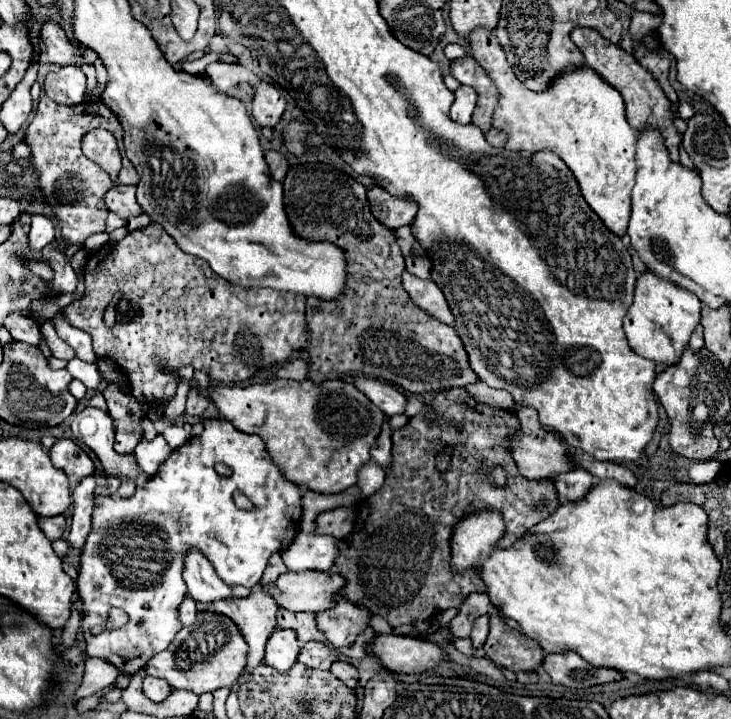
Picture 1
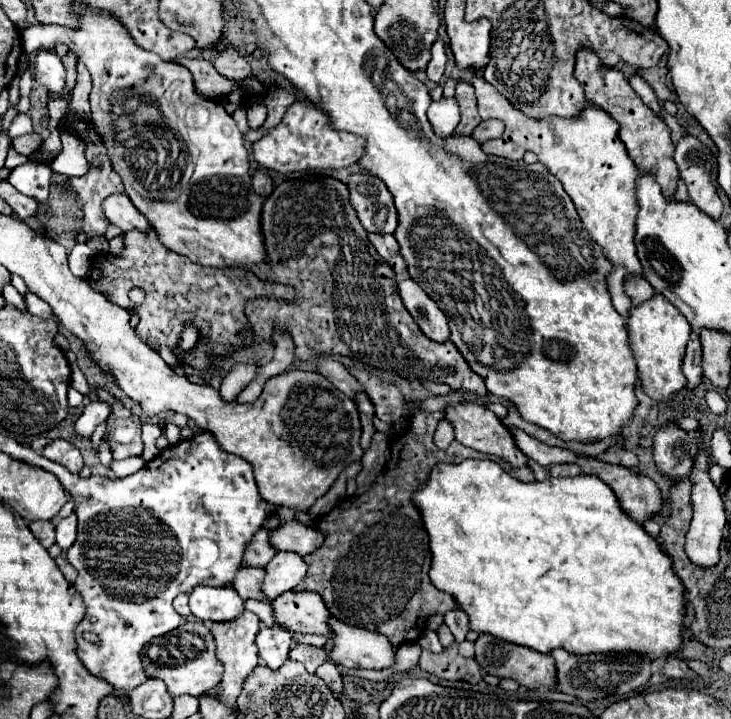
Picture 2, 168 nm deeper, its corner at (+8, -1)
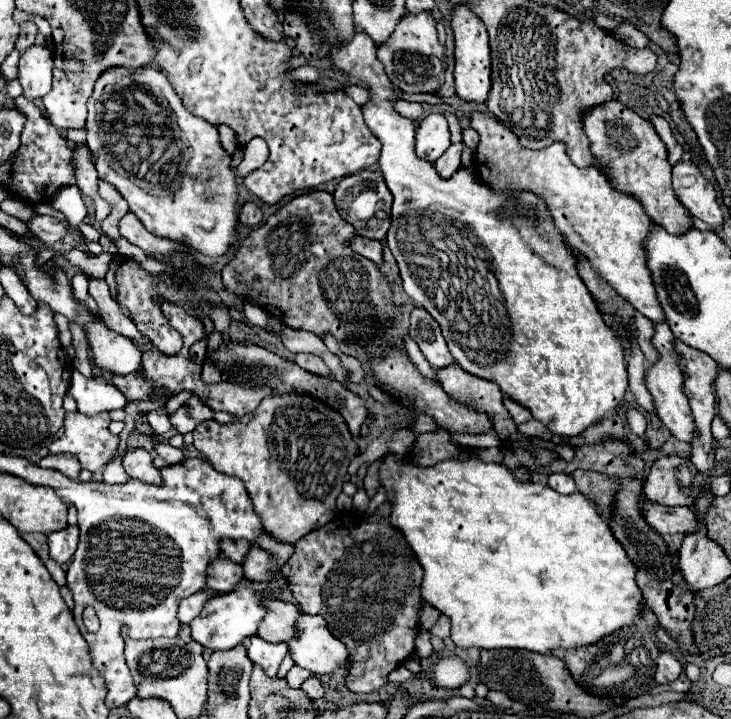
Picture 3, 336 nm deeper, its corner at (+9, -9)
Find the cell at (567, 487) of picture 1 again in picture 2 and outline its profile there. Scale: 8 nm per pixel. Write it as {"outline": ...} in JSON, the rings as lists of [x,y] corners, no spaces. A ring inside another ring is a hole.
{"outline":[[[557,464],[549,470],[549,476],[563,478],[563,476],[577,476],[579,472],[581,472],[581,468],[577,468],[577,464]]]}

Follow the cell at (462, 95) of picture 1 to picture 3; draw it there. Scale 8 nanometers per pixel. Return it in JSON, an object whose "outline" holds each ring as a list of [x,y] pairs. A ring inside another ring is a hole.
{"outline":[[[428,114],[416,132],[416,154],[428,162],[434,162],[450,146],[448,122],[442,114]]]}

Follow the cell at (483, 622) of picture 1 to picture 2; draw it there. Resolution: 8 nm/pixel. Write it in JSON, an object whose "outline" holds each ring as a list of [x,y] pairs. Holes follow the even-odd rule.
{"outline":[[[451,610],[451,612],[447,612],[445,616],[445,626],[453,632],[453,636],[455,636],[455,642],[463,642],[465,640],[465,636],[467,636],[467,632],[469,632],[469,628],[467,628],[467,616],[465,616],[465,612],[463,610]]]}

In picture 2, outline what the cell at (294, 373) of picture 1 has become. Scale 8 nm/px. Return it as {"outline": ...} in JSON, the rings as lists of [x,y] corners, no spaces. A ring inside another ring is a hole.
{"outline":[[[235,364],[233,366],[233,370],[225,376],[225,380],[223,380],[223,384],[221,384],[221,390],[219,390],[219,394],[221,394],[221,398],[227,402],[231,402],[233,398],[237,398],[237,394],[241,394],[243,392],[243,388],[255,378],[255,366],[251,366],[251,364]]]}

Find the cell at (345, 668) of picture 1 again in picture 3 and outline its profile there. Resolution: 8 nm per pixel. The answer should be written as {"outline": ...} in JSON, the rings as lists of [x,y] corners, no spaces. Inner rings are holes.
{"outline":[[[310,676],[310,678],[302,684],[302,690],[306,690],[306,694],[308,694],[312,700],[324,698],[324,686],[322,686],[322,682],[320,682],[316,676]]]}

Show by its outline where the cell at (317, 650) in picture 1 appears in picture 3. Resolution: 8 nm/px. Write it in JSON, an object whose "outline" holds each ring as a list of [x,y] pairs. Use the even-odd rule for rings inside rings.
{"outline":[[[294,664],[292,668],[290,668],[290,672],[286,674],[286,680],[288,680],[288,684],[292,686],[292,688],[300,688],[302,686],[302,682],[306,680],[306,678],[310,678],[312,674],[306,670],[306,668],[300,668],[298,664]]]}

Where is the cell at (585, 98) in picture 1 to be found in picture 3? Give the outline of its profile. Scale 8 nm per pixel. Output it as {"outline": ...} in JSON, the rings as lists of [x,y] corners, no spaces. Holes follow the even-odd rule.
{"outline":[[[474,112],[470,126],[480,134],[480,144],[476,148],[474,168],[484,184],[496,190],[530,190],[540,194],[552,212],[552,218],[568,242],[584,254],[596,272],[612,286],[624,300],[628,300],[640,314],[652,322],[664,320],[664,312],[656,298],[656,290],[646,268],[642,242],[650,228],[650,218],[646,216],[640,200],[632,194],[616,190],[612,180],[600,172],[598,164],[588,168],[576,168],[566,154],[564,144],[556,142],[542,150],[528,150],[494,116],[486,112]]]}

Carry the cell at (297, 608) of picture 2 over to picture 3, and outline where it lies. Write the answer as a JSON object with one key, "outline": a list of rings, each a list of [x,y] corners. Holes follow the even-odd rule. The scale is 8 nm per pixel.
{"outline":[[[268,602],[268,614],[258,624],[258,636],[266,642],[288,642],[288,636],[296,636],[296,620],[300,618],[300,608],[292,602]]]}

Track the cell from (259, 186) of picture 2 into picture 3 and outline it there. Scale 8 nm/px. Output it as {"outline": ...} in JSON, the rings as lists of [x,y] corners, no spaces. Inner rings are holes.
{"outline":[[[246,202],[240,210],[240,222],[248,226],[256,226],[262,222],[262,208],[256,202]]]}

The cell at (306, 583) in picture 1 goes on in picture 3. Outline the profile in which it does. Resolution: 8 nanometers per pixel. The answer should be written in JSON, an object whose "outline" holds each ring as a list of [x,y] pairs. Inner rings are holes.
{"outline":[[[220,556],[208,568],[208,586],[216,592],[232,592],[244,580],[242,566]]]}

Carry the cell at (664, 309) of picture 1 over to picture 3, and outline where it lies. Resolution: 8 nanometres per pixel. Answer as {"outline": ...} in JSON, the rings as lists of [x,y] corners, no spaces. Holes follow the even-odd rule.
{"outline":[[[662,320],[658,324],[654,324],[654,336],[652,336],[652,346],[658,352],[658,360],[652,364],[652,368],[646,372],[646,388],[654,398],[654,410],[656,416],[662,420],[662,424],[682,442],[690,442],[692,438],[692,412],[688,406],[688,398],[682,392],[682,372],[680,372],[680,356],[676,356],[674,352],[674,336],[672,330],[668,328],[668,322]]]}

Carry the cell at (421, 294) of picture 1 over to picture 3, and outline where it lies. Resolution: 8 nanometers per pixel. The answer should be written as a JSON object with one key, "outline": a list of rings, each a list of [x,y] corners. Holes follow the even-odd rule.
{"outline":[[[414,308],[410,312],[410,338],[420,346],[424,358],[430,362],[432,368],[444,368],[454,364],[452,354],[448,352],[446,340],[440,332],[440,326],[424,308]]]}

